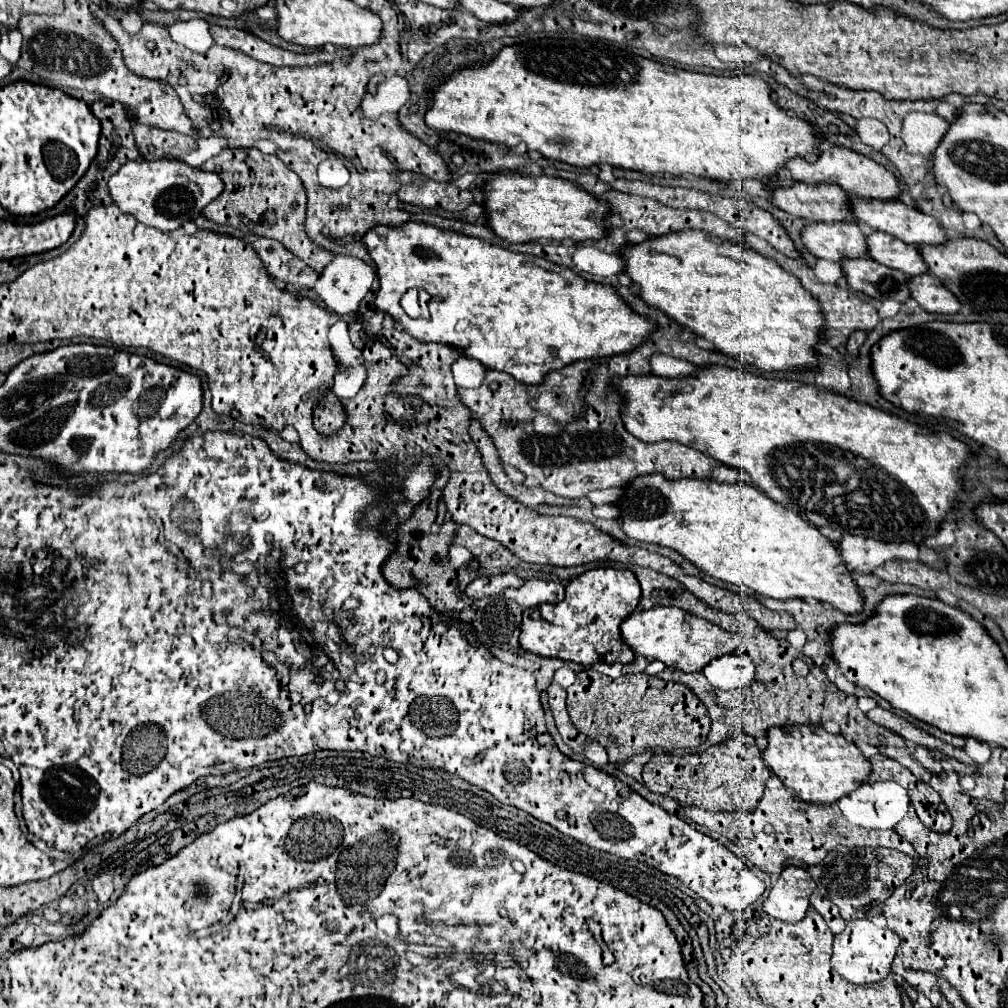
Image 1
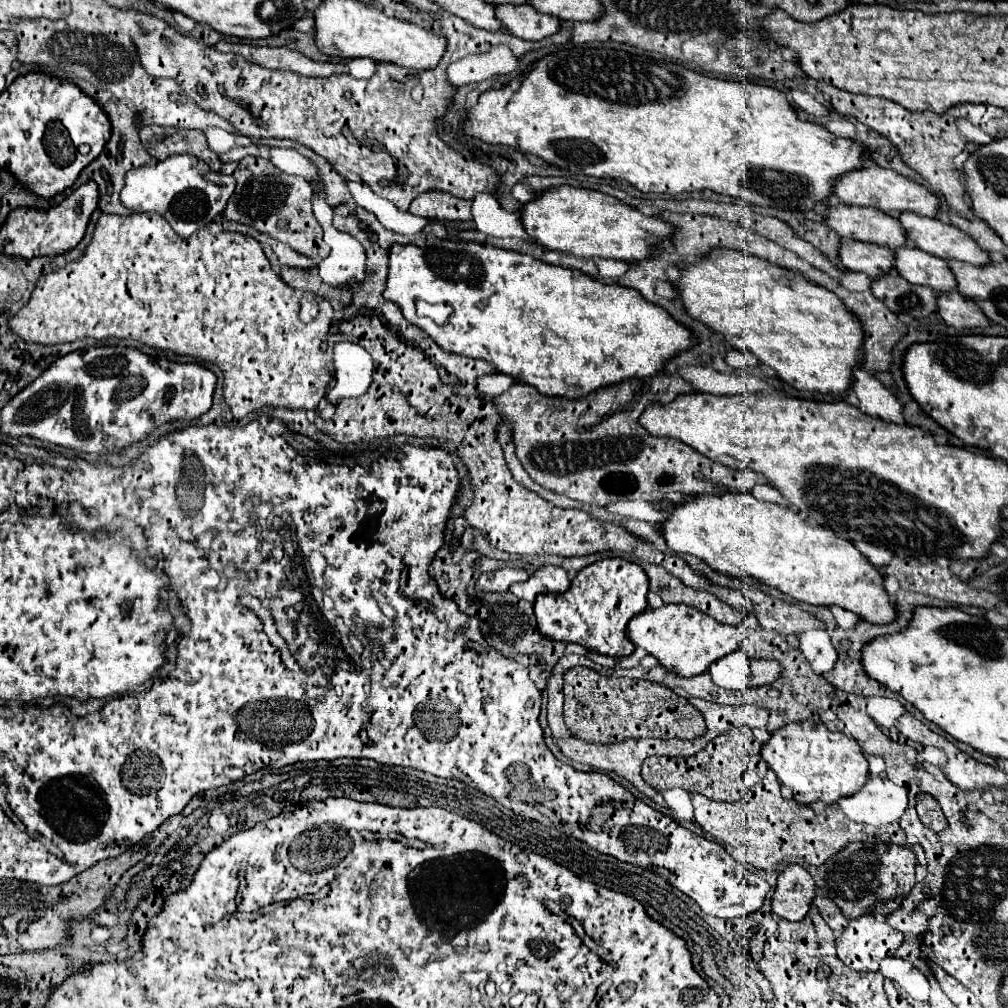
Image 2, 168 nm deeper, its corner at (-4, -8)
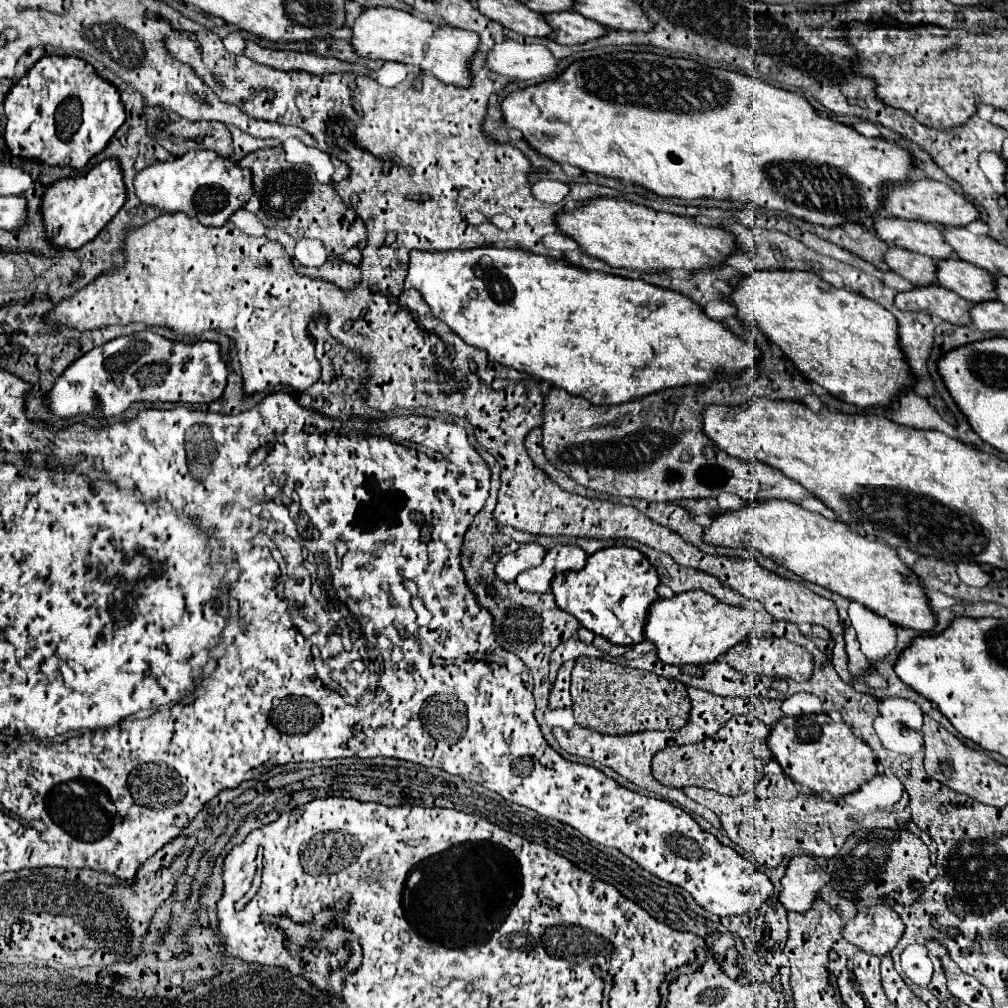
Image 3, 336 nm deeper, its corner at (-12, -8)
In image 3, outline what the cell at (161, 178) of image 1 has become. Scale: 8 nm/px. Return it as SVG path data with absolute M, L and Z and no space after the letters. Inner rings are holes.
M213 150L187 152L183 156L147 166L135 176L133 186L143 204L171 214L183 212L197 218L203 226L223 226L229 216L243 208L253 194L249 170L239 168L223 156L217 156Z

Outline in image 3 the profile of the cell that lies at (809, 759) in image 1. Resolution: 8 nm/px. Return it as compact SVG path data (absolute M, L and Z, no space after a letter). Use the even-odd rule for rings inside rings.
M821 714L781 718L771 728L767 746L793 782L819 796L847 796L857 792L861 784L869 782L877 774L873 750L861 738L857 738L845 722L831 722L827 718L823 720Z

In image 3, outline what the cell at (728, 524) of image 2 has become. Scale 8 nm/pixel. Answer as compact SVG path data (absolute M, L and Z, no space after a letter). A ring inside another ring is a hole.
M759 500L753 504L747 504L745 508L731 510L717 514L703 530L703 542L713 546L727 546L727 548L753 548L761 552L763 556L771 558L781 568L801 576L807 582L819 584L851 602L859 602L865 608L877 612L879 616L885 616L891 620L891 624L901 628L913 628L917 632L927 632L935 626L935 616L927 604L927 598L923 594L919 578L897 558L895 550L881 542L871 542L865 536L853 532L847 524L839 520L827 520L821 514L809 512L793 502L787 500Z

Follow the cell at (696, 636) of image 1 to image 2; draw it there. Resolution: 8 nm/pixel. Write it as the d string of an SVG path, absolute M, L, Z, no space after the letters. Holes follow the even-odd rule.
M665 604L657 610L649 608L637 614L627 626L627 636L635 646L641 646L649 654L653 654L669 672L687 678L705 672L721 656L739 650L741 642L745 640L745 634L739 626L717 624L711 616L705 616L703 612L697 612L697 608L689 608L687 604Z

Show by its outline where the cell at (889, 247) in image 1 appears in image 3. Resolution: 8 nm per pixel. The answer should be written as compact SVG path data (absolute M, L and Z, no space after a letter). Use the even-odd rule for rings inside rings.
M945 258L937 262L937 284L957 292L969 302L993 300L993 276L975 264L959 258Z

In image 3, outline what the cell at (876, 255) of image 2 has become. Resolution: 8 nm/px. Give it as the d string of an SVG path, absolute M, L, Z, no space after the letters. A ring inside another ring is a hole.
M889 248L885 252L883 262L889 266L891 272L903 276L915 286L925 286L933 284L933 264L935 260L929 256L921 256L917 252L909 252L903 248Z

